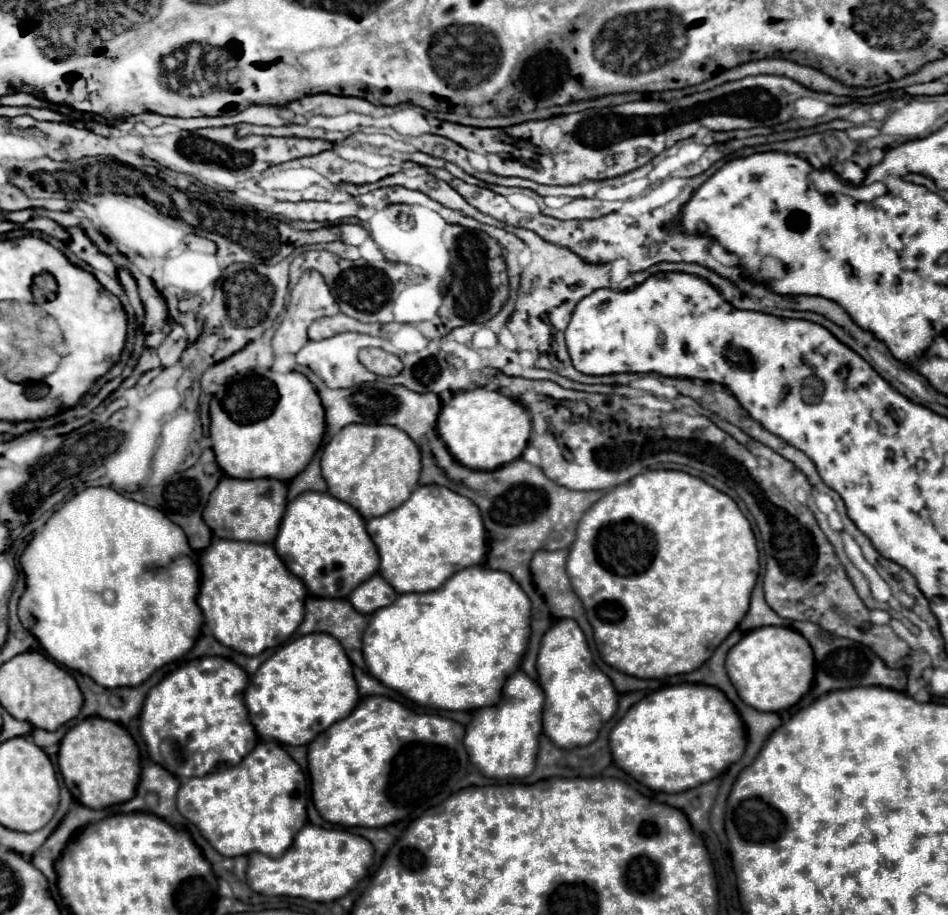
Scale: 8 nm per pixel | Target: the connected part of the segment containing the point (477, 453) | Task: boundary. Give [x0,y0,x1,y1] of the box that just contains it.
[437,388,531,470]

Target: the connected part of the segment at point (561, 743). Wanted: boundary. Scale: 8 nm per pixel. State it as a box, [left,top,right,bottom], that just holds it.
[537,620,617,748]

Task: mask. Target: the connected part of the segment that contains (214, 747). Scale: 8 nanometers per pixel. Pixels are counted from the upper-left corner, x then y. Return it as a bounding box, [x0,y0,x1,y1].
[139,656,259,778]

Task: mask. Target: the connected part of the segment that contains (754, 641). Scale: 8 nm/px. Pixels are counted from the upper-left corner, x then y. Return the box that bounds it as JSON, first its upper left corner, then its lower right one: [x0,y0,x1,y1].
[725,626,813,712]

